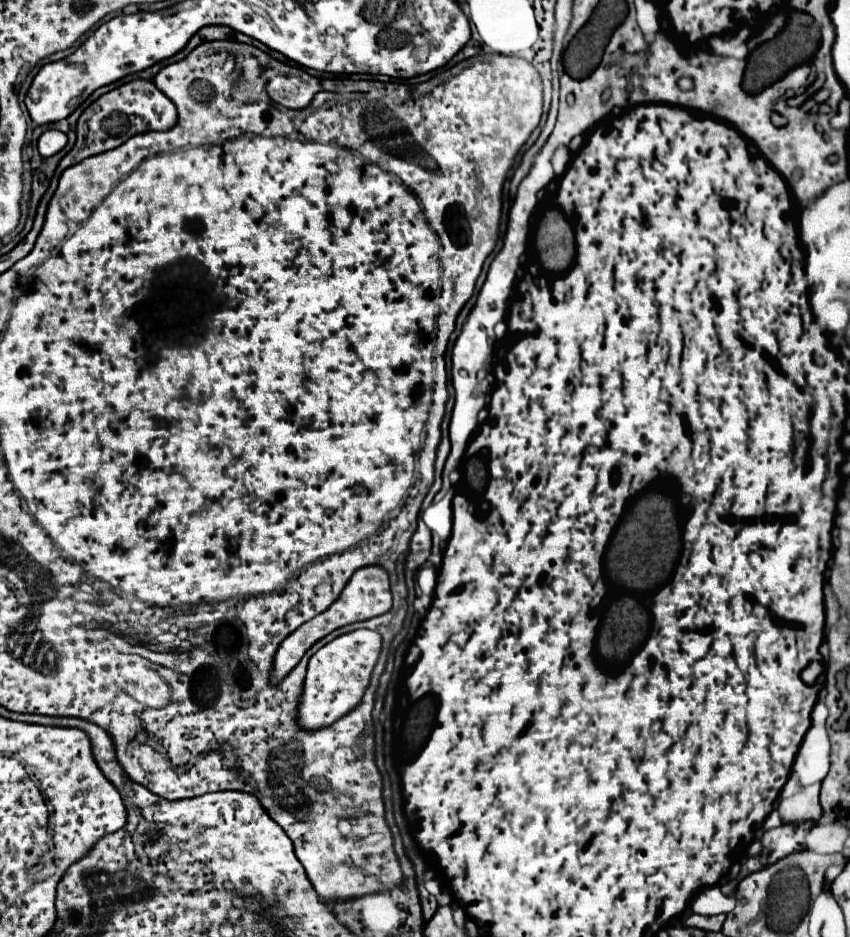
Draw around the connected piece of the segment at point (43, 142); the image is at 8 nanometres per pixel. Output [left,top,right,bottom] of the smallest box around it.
[37,131,67,157]

